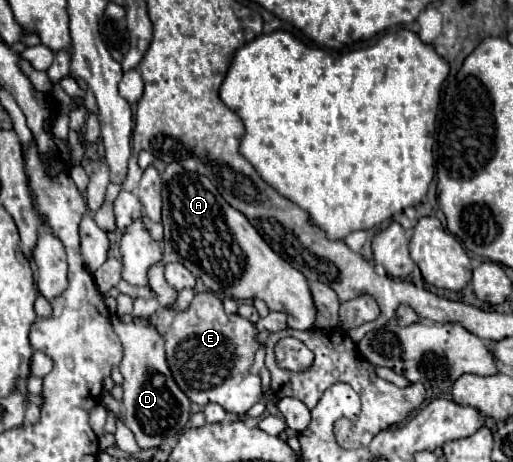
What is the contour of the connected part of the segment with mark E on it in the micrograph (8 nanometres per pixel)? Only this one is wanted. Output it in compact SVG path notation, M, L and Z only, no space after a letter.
M213 292L197 294L187 310L159 310L153 322L165 340L171 374L191 402L199 406L217 402L231 414L245 414L263 398L261 378L251 372L259 346L257 326L243 316L225 314Z

